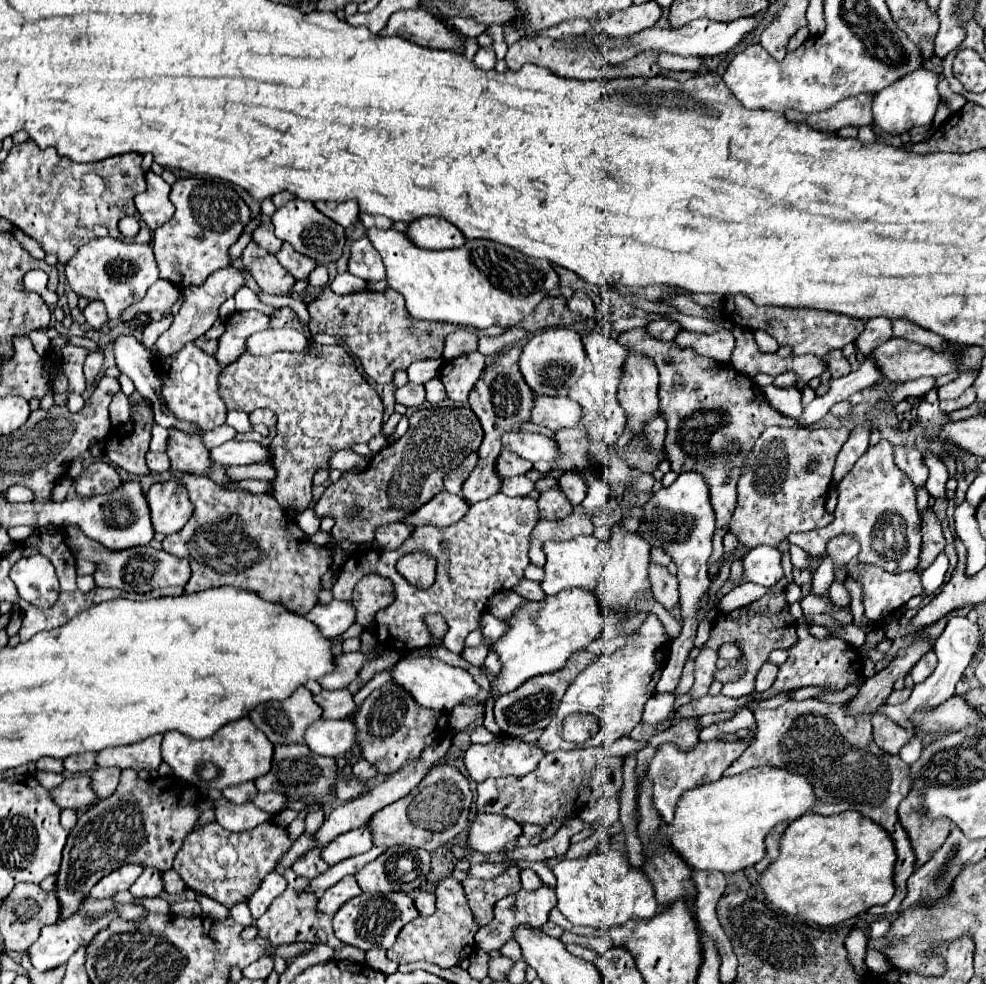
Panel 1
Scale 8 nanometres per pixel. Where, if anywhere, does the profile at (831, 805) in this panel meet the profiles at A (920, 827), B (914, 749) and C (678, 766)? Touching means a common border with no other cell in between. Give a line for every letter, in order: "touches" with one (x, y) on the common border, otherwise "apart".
A: touches (906, 831)
B: touches (902, 760)
C: touches (741, 754)

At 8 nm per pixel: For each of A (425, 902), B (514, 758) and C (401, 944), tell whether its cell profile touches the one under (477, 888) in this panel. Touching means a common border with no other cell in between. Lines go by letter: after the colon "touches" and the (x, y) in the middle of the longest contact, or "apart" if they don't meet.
A: apart
B: apart
C: touches (468, 905)

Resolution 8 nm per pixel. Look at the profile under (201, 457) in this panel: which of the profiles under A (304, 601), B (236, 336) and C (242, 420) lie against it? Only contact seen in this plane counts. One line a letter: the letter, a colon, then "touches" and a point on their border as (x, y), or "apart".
A: touches (195, 474)
B: apart
C: apart

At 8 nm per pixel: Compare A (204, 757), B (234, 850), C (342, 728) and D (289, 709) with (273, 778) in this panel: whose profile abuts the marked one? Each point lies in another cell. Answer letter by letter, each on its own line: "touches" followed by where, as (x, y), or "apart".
A: touches (270, 765)
B: apart
C: touches (316, 753)
D: touches (288, 744)

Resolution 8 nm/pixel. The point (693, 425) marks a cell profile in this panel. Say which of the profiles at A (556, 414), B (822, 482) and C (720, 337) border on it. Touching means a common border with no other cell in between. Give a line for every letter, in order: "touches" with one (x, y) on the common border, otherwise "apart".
A: apart
B: touches (737, 496)
C: touches (700, 353)

